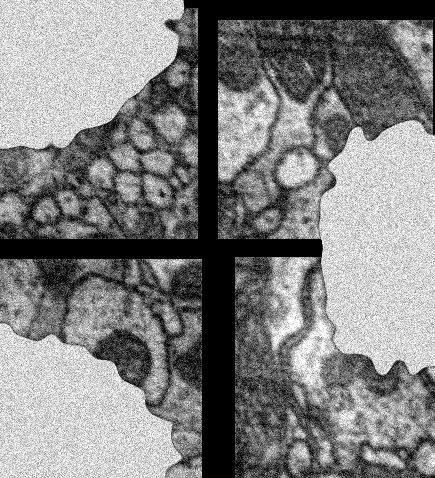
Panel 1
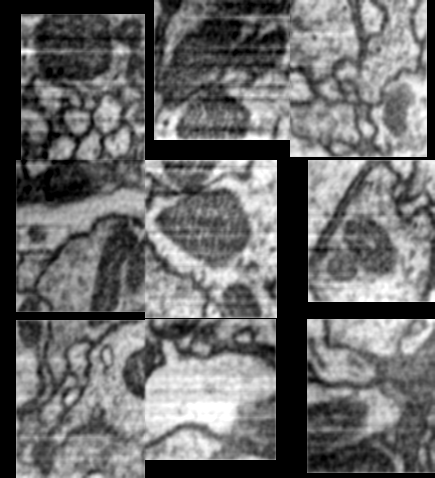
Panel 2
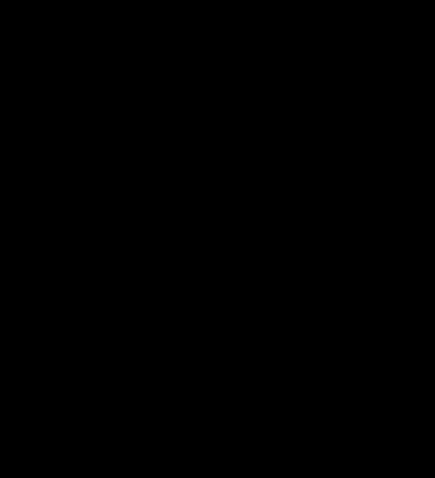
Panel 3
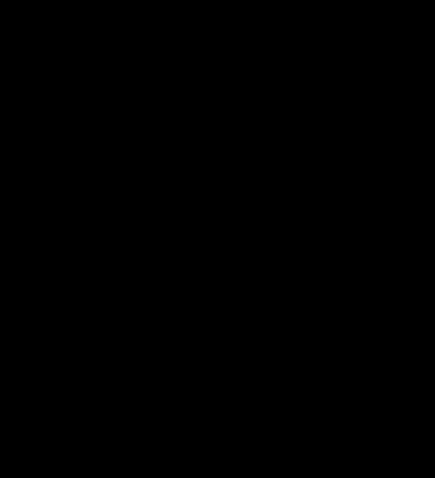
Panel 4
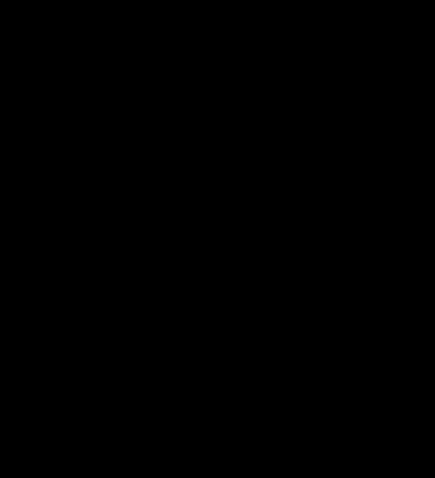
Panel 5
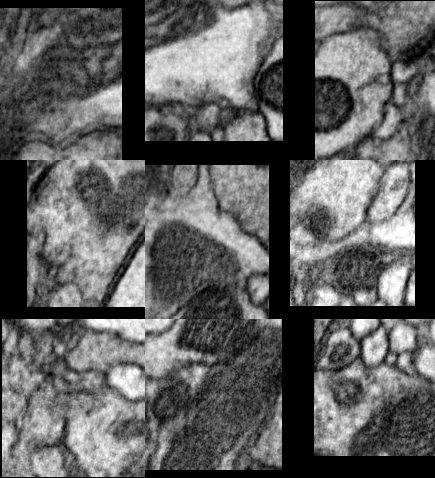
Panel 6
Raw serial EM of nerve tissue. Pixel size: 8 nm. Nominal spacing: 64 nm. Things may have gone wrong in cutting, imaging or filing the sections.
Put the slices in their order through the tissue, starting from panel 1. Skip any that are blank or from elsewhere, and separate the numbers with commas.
1, 6, 2

